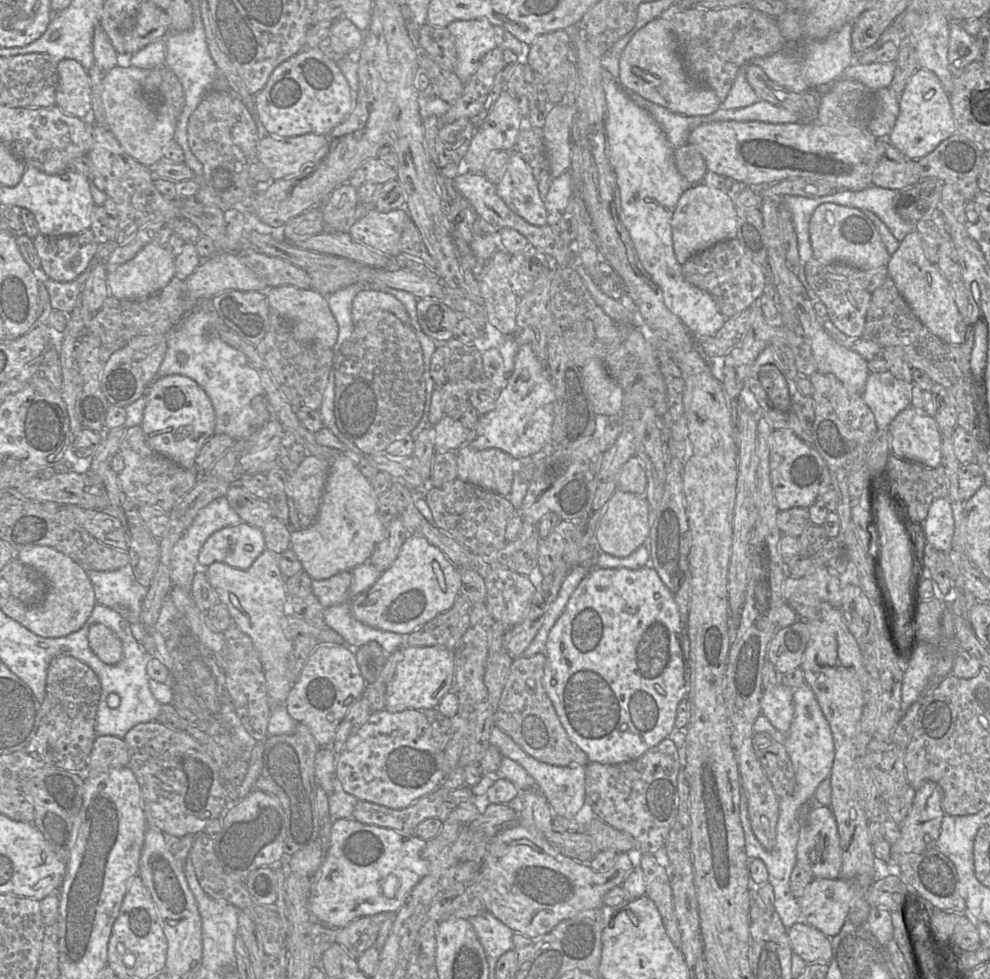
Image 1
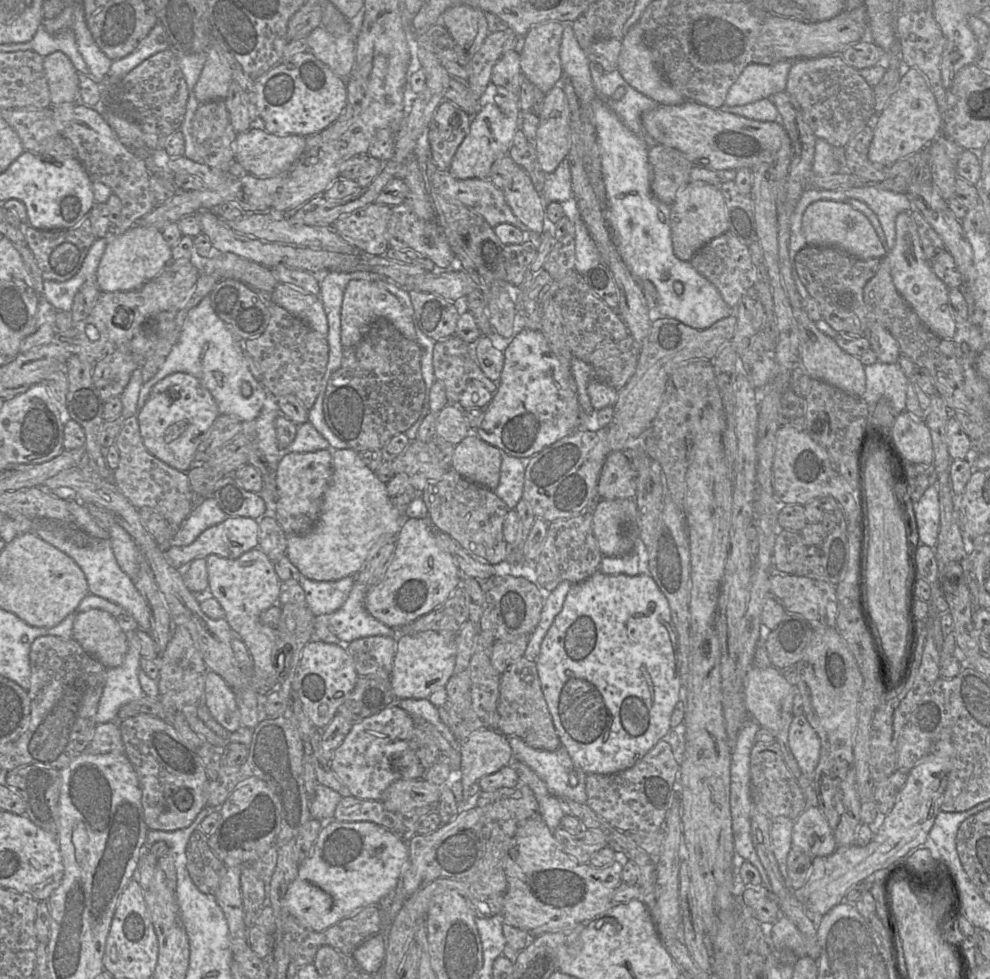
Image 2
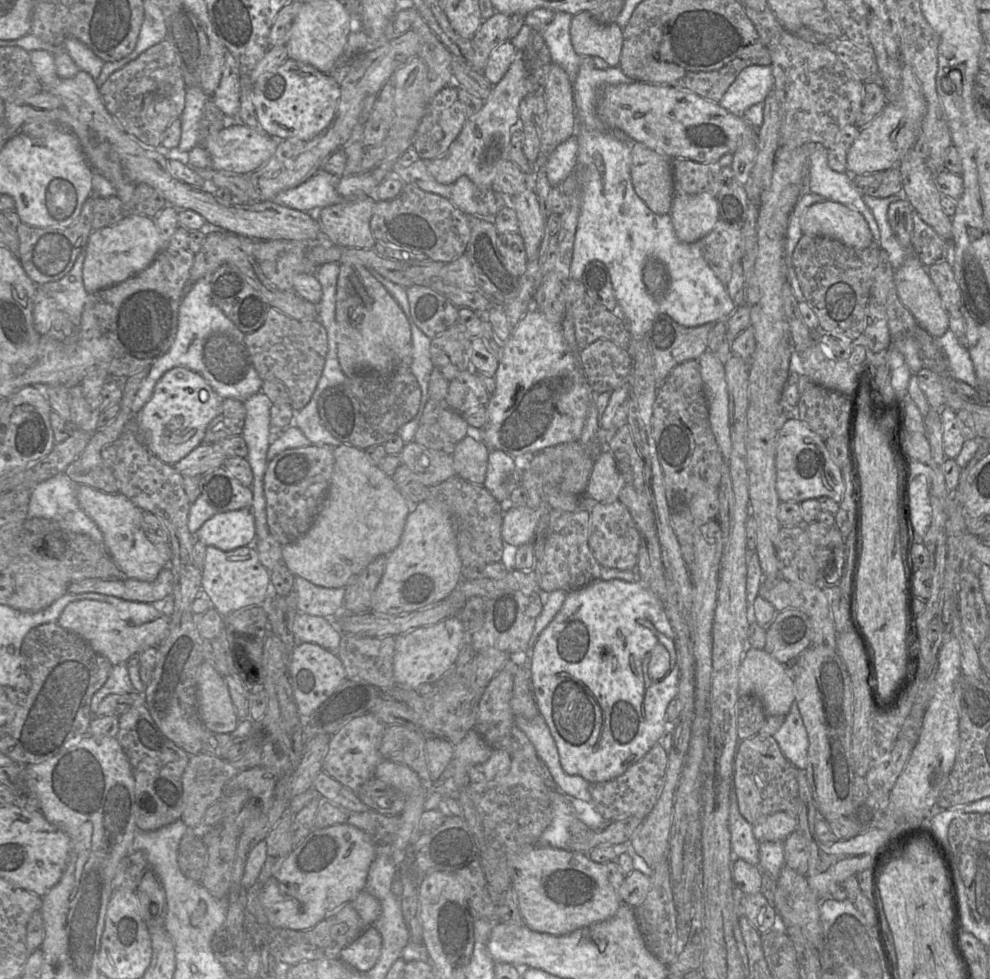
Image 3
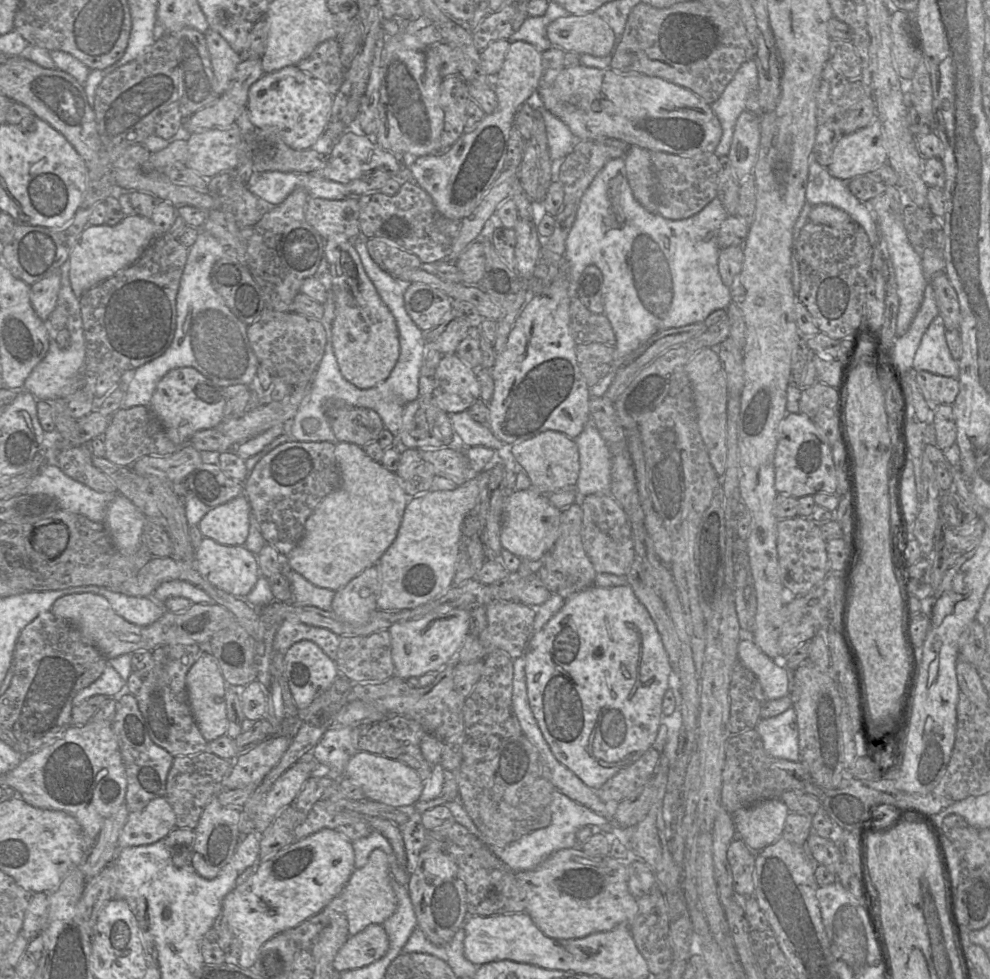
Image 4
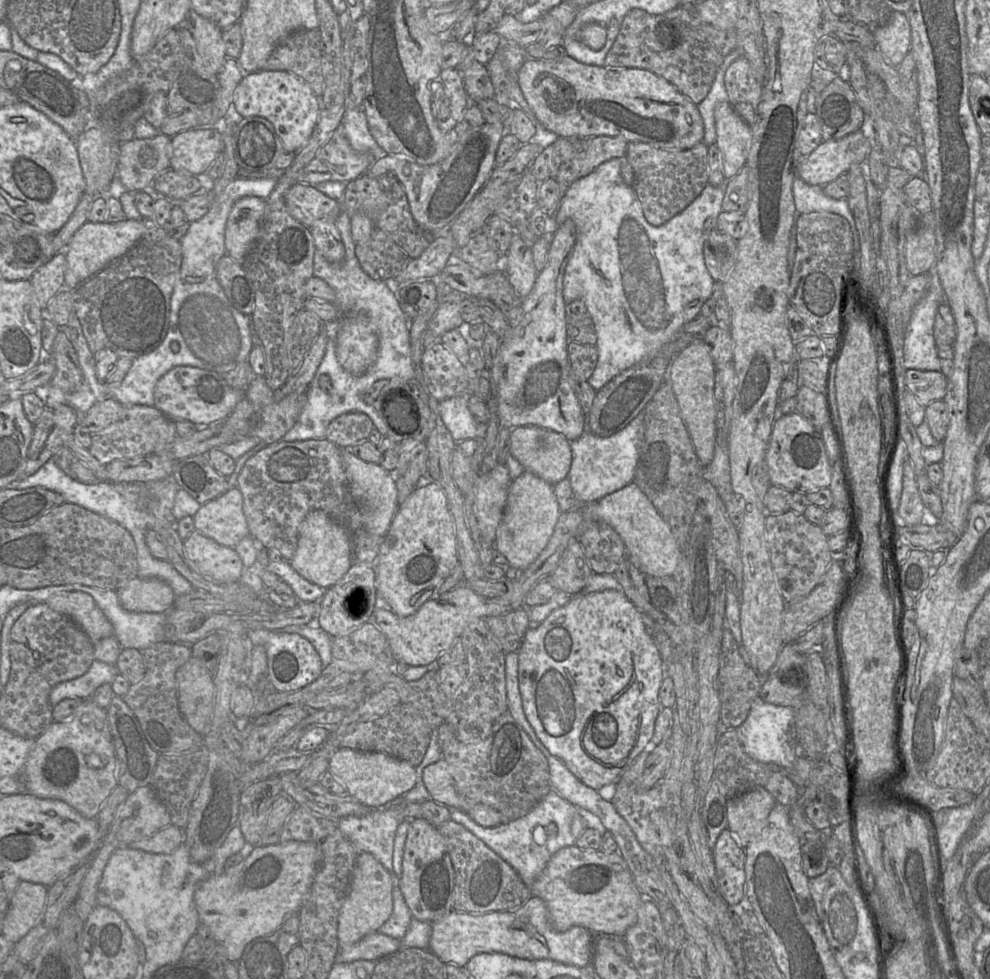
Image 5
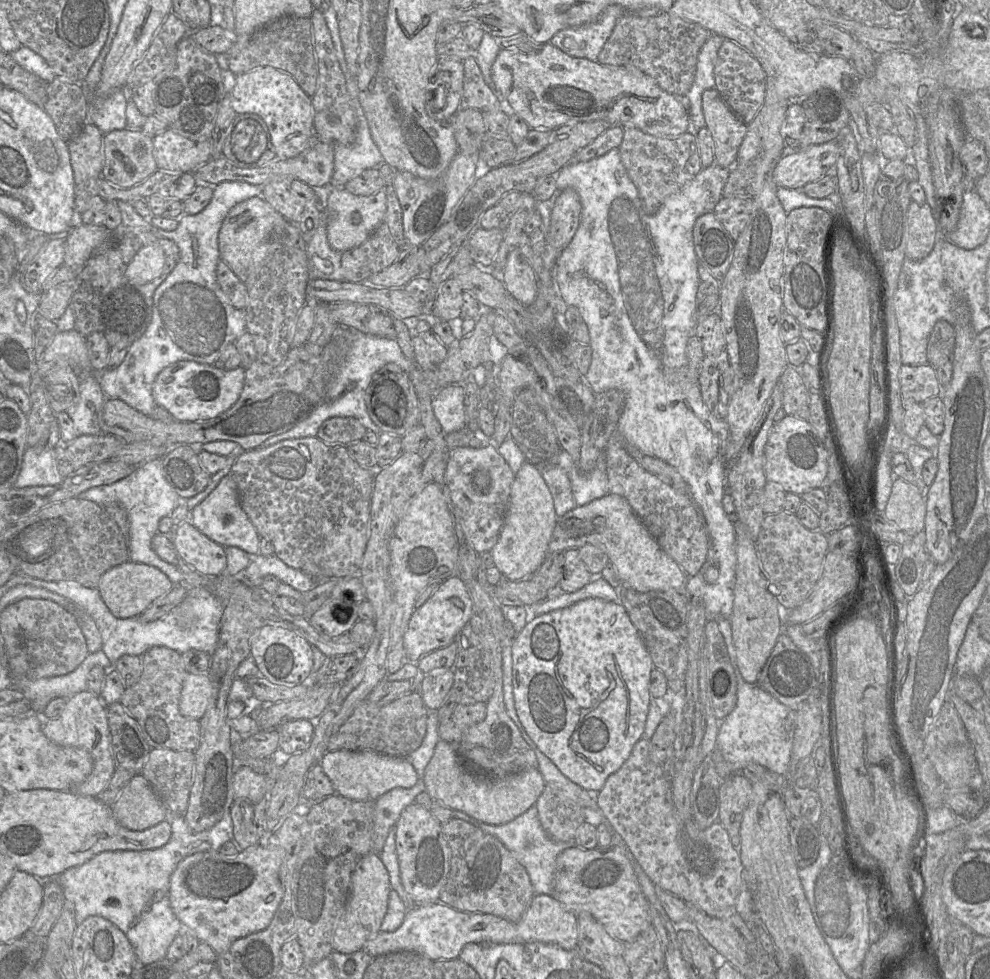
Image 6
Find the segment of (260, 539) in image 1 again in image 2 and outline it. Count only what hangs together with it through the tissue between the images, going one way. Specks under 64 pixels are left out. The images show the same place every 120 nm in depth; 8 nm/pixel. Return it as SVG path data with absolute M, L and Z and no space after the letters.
M228 517L223 522L202 532L197 539L187 546L171 545L165 550L170 565L183 570L188 564L198 558L206 559L209 555L218 555L222 558L237 559L245 552L258 547L259 520L245 517Z

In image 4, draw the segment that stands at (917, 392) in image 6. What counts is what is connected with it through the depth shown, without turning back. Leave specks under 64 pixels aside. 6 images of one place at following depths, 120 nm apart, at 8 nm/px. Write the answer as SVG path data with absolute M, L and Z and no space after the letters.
M916 371L916 383L929 409L940 404L952 404L959 393L957 378L936 375L928 371Z

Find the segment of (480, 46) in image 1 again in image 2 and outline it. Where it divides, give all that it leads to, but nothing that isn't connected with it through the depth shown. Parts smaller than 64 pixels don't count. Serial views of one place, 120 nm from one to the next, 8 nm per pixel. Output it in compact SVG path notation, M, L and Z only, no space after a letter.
M464 2L449 7L443 13L441 22L469 57L478 50L489 34L484 12Z

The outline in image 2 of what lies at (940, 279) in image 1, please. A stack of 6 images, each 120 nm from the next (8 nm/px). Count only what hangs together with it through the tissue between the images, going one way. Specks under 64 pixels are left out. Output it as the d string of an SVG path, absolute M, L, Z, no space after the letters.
M902 212L897 215L895 230L895 245L887 253L887 259L898 293L933 334L940 339L953 340L956 334L956 323L951 311L949 289L932 271L930 261L924 255L911 212Z

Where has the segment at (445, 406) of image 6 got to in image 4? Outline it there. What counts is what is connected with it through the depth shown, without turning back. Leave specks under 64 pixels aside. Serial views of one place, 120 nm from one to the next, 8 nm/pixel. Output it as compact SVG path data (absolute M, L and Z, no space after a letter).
M467 411L450 414L450 420L463 446L483 446L498 451L504 445L493 435L488 425L477 423Z

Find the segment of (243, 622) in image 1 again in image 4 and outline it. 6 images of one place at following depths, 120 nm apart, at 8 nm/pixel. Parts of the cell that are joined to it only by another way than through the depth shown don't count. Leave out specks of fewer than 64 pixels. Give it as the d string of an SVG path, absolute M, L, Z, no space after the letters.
M203 537L195 550L194 565L200 575L210 584L236 598L246 598L260 577L257 556L241 546L226 546Z

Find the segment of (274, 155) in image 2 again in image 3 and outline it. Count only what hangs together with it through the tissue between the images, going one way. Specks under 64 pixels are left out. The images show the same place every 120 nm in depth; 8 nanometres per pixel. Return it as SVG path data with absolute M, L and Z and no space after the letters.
M228 121L228 125L216 134L209 135L201 145L209 153L212 169L249 175L260 169L275 153L282 139L269 136L264 131L252 129L239 121Z

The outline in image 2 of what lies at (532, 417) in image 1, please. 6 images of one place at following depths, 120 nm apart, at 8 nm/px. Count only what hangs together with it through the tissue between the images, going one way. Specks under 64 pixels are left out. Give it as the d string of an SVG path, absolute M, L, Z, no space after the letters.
M519 328L503 352L504 365L497 392L485 408L484 419L477 429L486 443L516 458L531 458L544 448L572 434L579 428L580 405L571 366L563 365L552 352L541 330Z

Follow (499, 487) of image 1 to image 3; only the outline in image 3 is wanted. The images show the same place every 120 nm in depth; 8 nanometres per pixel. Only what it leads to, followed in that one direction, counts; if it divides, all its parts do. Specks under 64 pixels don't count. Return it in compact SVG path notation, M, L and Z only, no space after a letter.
M466 435L459 441L452 453L454 470L461 478L484 485L490 447L483 441Z

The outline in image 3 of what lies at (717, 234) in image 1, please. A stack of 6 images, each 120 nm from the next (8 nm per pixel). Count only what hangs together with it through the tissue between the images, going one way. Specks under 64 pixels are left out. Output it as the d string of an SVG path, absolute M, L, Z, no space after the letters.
M709 193L675 195L669 215L676 236L683 243L698 242L719 221L716 198Z

